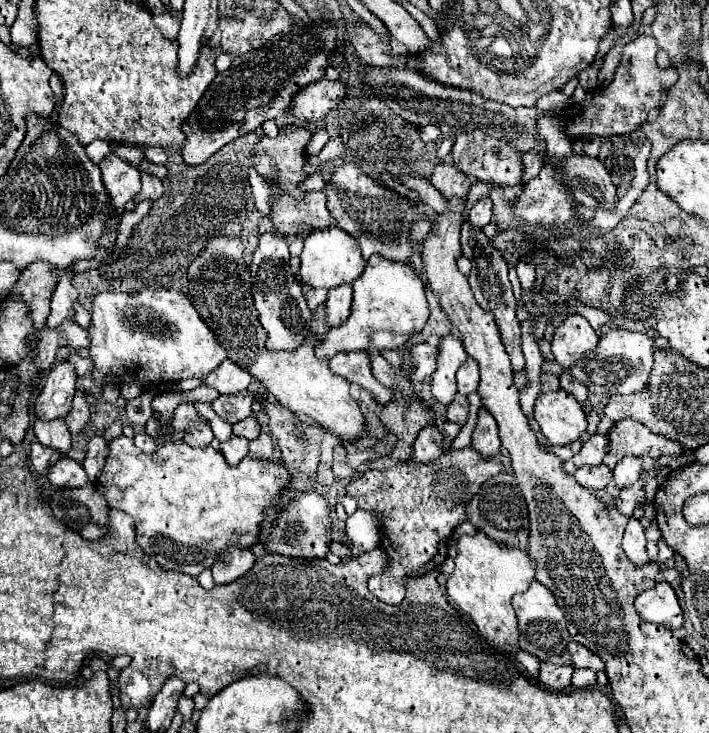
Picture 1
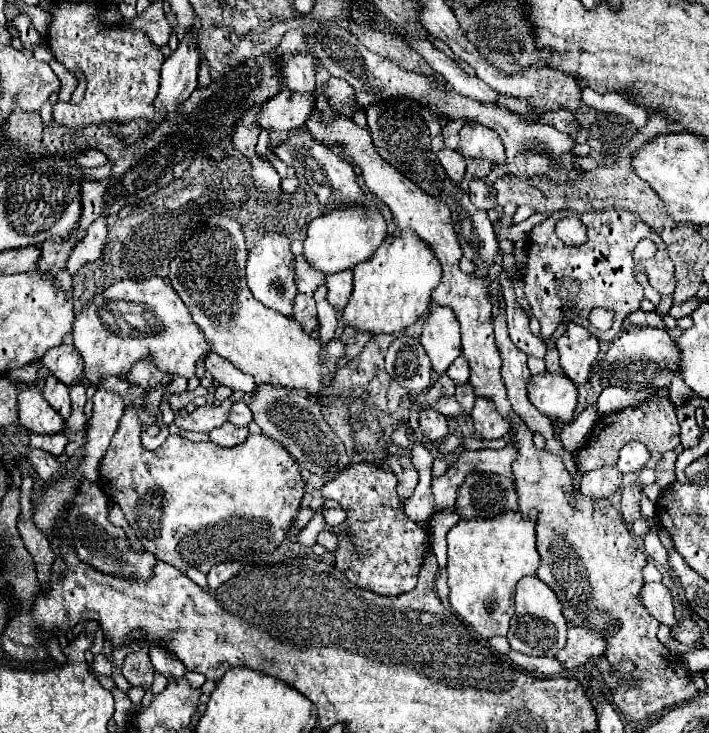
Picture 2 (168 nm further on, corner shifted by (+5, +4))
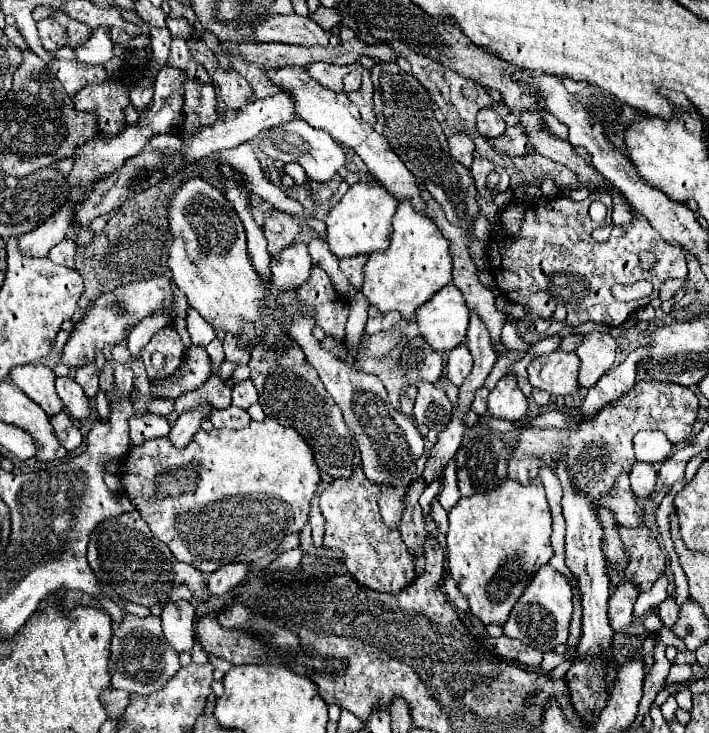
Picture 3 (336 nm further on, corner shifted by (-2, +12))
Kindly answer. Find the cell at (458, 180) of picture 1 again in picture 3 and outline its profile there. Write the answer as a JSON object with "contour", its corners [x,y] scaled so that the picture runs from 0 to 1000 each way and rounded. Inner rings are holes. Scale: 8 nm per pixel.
{"contour":[[[656,180],[639,183],[639,186],[633,188],[633,205],[636,205],[636,213],[645,216],[656,229],[664,229],[670,196],[664,194],[664,188],[661,188]]]}

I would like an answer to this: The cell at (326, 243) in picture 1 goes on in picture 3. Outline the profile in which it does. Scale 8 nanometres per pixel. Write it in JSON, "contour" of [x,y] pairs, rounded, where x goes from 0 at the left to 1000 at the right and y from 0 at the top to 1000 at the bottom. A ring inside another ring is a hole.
{"contour":[[[520,243],[498,251],[481,276],[461,292],[461,333],[475,352],[537,344],[549,338],[551,297],[560,286],[560,270],[549,265],[535,246]]]}

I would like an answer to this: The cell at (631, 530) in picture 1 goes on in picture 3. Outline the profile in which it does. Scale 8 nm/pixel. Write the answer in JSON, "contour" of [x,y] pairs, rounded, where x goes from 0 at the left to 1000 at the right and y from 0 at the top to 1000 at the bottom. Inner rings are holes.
{"contour":[[[898,630],[887,647],[890,652],[890,666],[898,677],[901,685],[910,685],[918,679],[921,668],[924,668],[924,658],[927,658],[927,641],[921,633],[913,630]]]}

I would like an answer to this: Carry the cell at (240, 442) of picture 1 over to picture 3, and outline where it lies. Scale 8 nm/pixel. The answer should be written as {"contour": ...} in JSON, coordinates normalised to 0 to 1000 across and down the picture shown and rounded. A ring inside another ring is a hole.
{"contour":[[[323,554],[315,559],[298,559],[298,578],[300,584],[346,584],[351,578],[351,565],[343,557]]]}

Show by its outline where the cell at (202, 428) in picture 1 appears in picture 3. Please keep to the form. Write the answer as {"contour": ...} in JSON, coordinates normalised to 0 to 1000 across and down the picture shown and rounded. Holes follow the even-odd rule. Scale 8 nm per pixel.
{"contour":[[[269,469],[261,480],[255,502],[230,516],[230,518],[213,518],[213,538],[227,543],[250,543],[261,535],[278,532],[289,524],[289,518],[298,513],[298,494],[295,483],[286,472]]]}

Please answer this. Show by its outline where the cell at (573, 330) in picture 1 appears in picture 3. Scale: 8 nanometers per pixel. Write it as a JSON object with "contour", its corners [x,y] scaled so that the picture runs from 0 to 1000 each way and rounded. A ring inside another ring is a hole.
{"contour":[[[831,453],[825,464],[814,475],[814,486],[819,488],[817,505],[817,524],[819,529],[836,529],[842,518],[862,505],[867,494],[870,469],[859,456],[850,453]]]}

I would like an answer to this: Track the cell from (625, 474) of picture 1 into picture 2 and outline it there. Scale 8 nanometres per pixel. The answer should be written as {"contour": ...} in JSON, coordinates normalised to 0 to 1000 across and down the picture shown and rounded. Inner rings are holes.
{"contour":[[[886,603],[877,614],[874,614],[874,625],[872,625],[872,641],[877,647],[889,647],[897,644],[903,638],[908,638],[908,633],[914,630],[917,617],[908,606],[903,603]]]}

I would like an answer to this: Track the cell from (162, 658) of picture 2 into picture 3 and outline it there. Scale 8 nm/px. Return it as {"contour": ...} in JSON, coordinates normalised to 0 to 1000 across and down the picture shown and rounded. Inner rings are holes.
{"contour":[[[264,819],[236,821],[230,827],[230,865],[250,889],[272,884],[272,843],[275,827]]]}

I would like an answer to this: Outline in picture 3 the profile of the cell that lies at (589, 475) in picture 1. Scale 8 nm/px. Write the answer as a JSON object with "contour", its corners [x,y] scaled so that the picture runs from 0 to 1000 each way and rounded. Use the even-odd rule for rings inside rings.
{"contour":[[[876,647],[870,652],[867,666],[848,679],[848,688],[853,688],[856,693],[862,693],[865,701],[867,701],[867,707],[870,707],[870,712],[879,715],[879,718],[910,715],[907,693],[898,688],[896,674],[890,671],[887,649],[884,647]]]}

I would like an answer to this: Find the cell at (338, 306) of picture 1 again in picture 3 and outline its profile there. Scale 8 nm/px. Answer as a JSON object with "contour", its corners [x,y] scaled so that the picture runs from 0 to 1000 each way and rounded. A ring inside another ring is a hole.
{"contour":[[[509,347],[509,349],[495,349],[495,352],[484,352],[478,357],[481,368],[487,371],[487,377],[492,379],[492,385],[506,396],[509,387],[512,387],[512,363],[518,357],[518,347]]]}

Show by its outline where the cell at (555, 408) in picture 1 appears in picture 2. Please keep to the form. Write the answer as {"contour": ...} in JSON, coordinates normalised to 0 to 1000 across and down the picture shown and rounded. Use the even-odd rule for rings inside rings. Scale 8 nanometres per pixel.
{"contour":[[[756,510],[745,518],[745,546],[767,568],[793,578],[807,576],[812,557],[812,527],[795,510]]]}

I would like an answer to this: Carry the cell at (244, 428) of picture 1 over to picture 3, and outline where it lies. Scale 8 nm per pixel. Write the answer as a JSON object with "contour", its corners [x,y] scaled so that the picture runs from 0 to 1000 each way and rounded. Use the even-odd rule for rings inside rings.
{"contour":[[[343,518],[329,527],[329,551],[331,554],[346,559],[360,548],[362,548],[362,535],[360,535],[360,527],[354,524],[354,518]]]}

